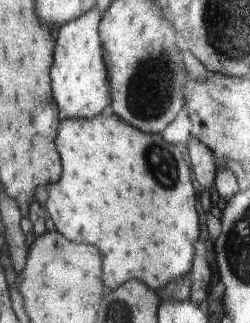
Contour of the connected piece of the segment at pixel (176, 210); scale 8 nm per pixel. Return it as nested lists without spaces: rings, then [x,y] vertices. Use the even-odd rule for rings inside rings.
[[[111,110],[99,114],[95,118],[77,118],[65,121],[63,129],[61,129],[61,139],[57,139],[57,145],[61,147],[61,155],[65,159],[65,175],[63,175],[61,183],[57,183],[57,185],[53,183],[53,187],[51,187],[51,199],[47,205],[49,213],[53,215],[57,229],[65,237],[69,237],[71,241],[91,243],[91,245],[101,247],[101,251],[105,255],[105,281],[107,281],[107,285],[111,285],[113,289],[119,289],[121,285],[125,285],[131,279],[143,279],[153,289],[163,292],[169,281],[173,282],[173,279],[179,279],[181,275],[185,275],[189,271],[191,261],[193,261],[193,243],[191,241],[195,241],[199,235],[199,219],[197,219],[197,211],[195,211],[197,197],[195,197],[195,189],[191,185],[191,171],[175,145],[163,141],[161,135],[149,135],[145,131],[135,129],[133,125],[125,123],[121,117],[111,115]]]

